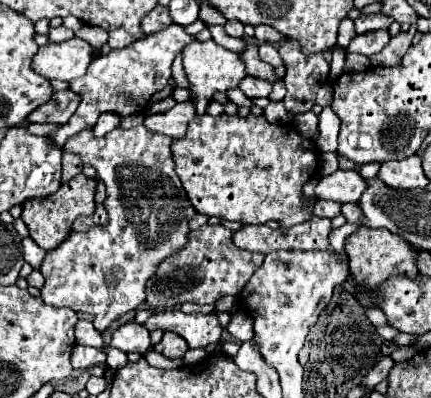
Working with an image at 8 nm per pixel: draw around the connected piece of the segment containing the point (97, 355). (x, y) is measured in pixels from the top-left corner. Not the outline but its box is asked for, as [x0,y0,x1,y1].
[71,345,107,369]

